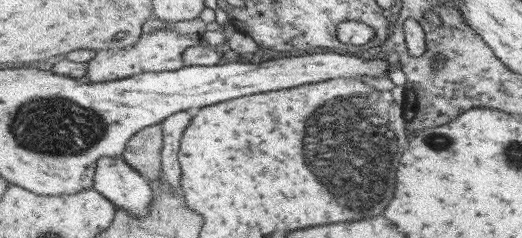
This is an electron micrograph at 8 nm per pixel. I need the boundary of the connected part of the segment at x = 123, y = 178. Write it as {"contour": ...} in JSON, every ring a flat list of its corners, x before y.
{"contour":[[100,157,98,169,96,169,95,189,117,209,124,208,124,211,138,220,148,217,152,211,154,190,151,180,132,167,124,157]]}

